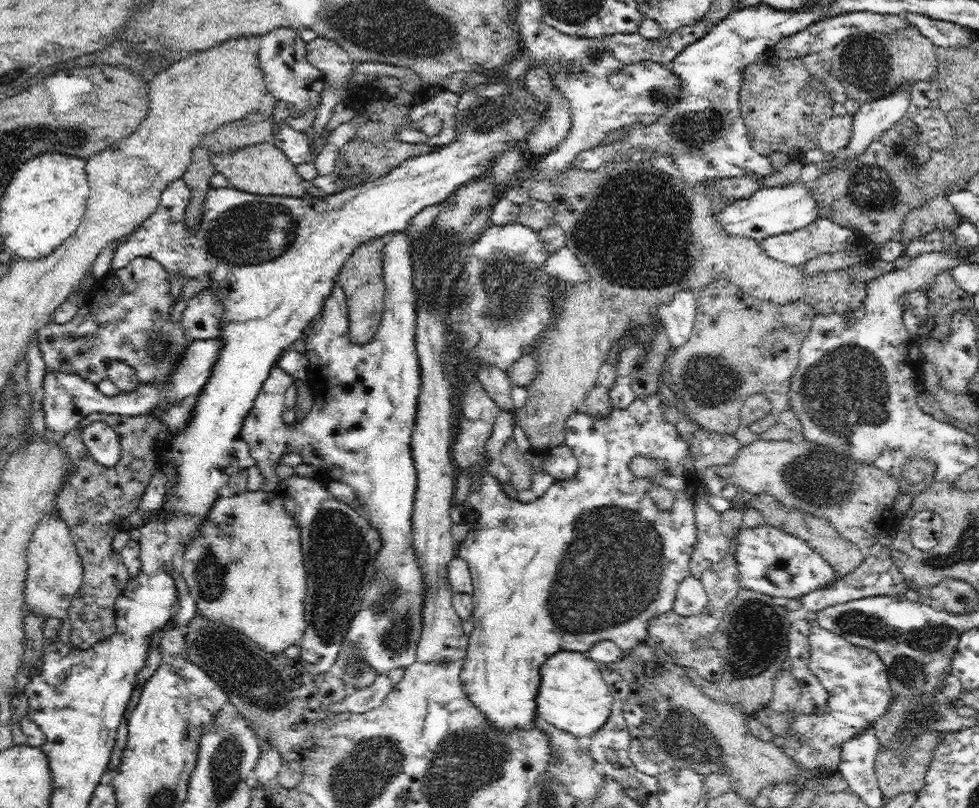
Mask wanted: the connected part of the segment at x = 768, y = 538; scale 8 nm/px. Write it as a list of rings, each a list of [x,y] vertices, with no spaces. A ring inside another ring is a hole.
[[[765,523],[756,528],[742,526],[736,534],[736,554],[740,583],[743,588],[761,592],[781,601],[798,598],[832,585],[838,577],[832,565],[802,539]]]

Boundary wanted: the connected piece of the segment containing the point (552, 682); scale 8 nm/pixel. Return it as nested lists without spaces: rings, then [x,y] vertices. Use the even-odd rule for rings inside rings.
[[[560,650],[544,660],[540,666],[540,688],[536,696],[537,714],[548,724],[573,734],[583,742],[592,736],[602,724],[606,724],[613,704],[600,665],[585,653],[568,650]]]

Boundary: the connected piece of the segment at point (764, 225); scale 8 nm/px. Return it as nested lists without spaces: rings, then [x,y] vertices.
[[[797,181],[790,185],[762,187],[748,198],[736,199],[736,202],[726,204],[726,208],[722,208],[716,217],[724,231],[760,241],[782,232],[794,232],[812,224],[812,221],[818,218],[818,201],[814,200],[812,189]]]

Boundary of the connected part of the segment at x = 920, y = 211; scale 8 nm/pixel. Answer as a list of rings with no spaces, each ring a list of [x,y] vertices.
[[[945,194],[938,195],[917,209],[912,209],[904,219],[901,244],[906,247],[912,240],[936,231],[938,224],[952,229],[960,222],[961,215],[950,204]]]

